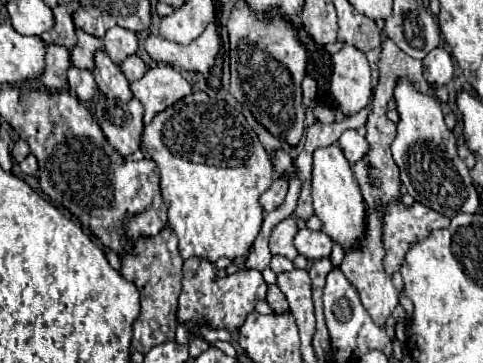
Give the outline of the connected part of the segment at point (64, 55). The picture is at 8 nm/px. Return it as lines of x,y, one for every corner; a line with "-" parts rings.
46,45
46,67
40,81
48,89
60,89
66,85
66,71
70,67
70,51
62,45

